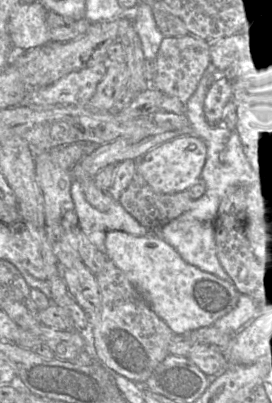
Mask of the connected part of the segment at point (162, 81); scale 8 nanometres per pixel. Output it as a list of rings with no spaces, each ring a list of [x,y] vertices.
[[[191,34],[164,37],[154,61],[155,75],[150,82],[150,87],[186,103],[196,91],[200,80],[211,65],[210,41]]]

